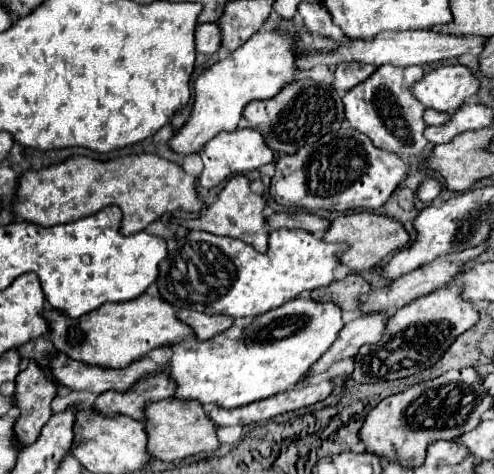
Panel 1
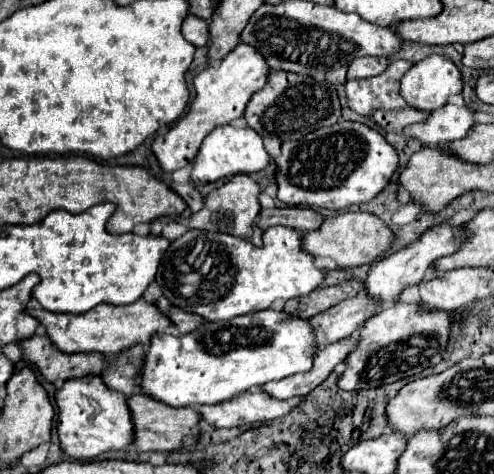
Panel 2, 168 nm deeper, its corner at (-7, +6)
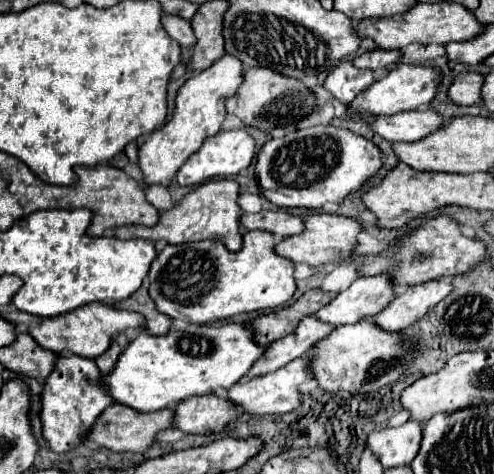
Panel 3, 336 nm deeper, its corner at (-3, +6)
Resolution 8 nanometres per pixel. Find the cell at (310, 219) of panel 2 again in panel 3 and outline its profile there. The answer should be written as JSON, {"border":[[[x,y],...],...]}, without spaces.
{"border":[[[262,210],[256,214],[242,214],[240,224],[246,230],[268,230],[278,238],[294,236],[304,230],[304,220],[286,210]]]}

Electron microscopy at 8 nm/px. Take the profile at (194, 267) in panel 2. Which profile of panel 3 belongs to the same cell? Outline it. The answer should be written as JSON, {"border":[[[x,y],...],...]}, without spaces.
{"border":[[[264,230],[246,232],[244,246],[238,252],[230,252],[224,246],[224,242],[216,242],[216,240],[166,244],[164,250],[158,254],[156,262],[152,262],[148,280],[150,280],[150,298],[156,302],[156,308],[168,314],[170,318],[180,318],[188,324],[212,324],[242,312],[278,308],[286,304],[296,292],[294,264],[288,258],[276,254],[274,236]]]}

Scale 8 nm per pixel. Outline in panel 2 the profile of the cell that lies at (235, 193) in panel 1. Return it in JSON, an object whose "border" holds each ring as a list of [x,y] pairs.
{"border":[[[234,176],[226,184],[222,184],[220,188],[208,192],[208,196],[204,198],[204,206],[196,214],[192,214],[190,218],[182,220],[182,224],[190,230],[234,234],[238,238],[252,242],[254,246],[262,246],[262,230],[256,226],[256,216],[260,214],[258,194],[260,194],[260,188],[252,178]]]}

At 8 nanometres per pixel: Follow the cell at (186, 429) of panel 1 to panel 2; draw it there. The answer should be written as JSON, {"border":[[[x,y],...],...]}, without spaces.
{"border":[[[132,394],[128,398],[132,424],[134,424],[134,446],[138,452],[172,452],[182,446],[186,436],[198,434],[200,414],[194,408],[172,408],[164,406],[162,402],[154,402],[144,394]]]}

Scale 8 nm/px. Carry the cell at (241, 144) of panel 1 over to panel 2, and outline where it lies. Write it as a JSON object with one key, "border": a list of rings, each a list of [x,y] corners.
{"border":[[[222,126],[216,128],[210,136],[204,138],[194,164],[192,164],[192,182],[194,184],[208,184],[208,182],[216,182],[220,178],[228,178],[234,174],[254,174],[260,172],[268,166],[270,156],[264,150],[262,138],[252,130],[252,128],[234,128],[234,126]]]}

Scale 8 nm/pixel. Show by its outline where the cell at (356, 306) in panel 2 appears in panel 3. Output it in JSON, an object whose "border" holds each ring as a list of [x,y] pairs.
{"border":[[[306,316],[292,334],[288,334],[268,346],[268,354],[264,356],[264,362],[256,364],[256,370],[252,370],[252,374],[248,374],[248,376],[260,376],[260,374],[278,370],[284,364],[292,362],[294,358],[308,356],[308,352],[322,338],[326,338],[332,330],[336,330],[334,324],[328,326],[328,322],[322,322],[316,316]]]}

